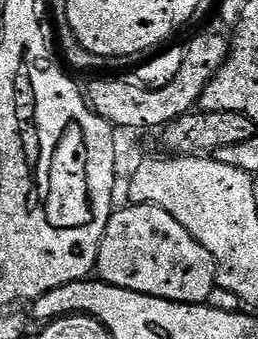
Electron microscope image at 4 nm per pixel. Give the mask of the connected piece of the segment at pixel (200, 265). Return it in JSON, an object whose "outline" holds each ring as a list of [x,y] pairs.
{"outline":[[[128,205],[125,211],[113,210],[96,258],[99,278],[111,287],[171,303],[207,304],[217,290],[217,270],[211,253],[170,213],[157,207]]]}

